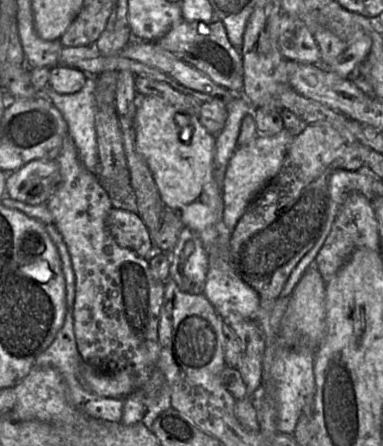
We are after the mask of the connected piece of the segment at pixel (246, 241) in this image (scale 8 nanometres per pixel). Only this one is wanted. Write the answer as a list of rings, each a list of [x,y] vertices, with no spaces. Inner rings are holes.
[[[317,122],[305,125],[295,137],[279,172],[245,210],[231,234],[229,264],[242,282],[259,295],[263,308],[273,306],[293,269],[323,231],[328,214],[328,183],[332,172],[338,169],[361,170],[363,165],[358,147],[330,124]]]

